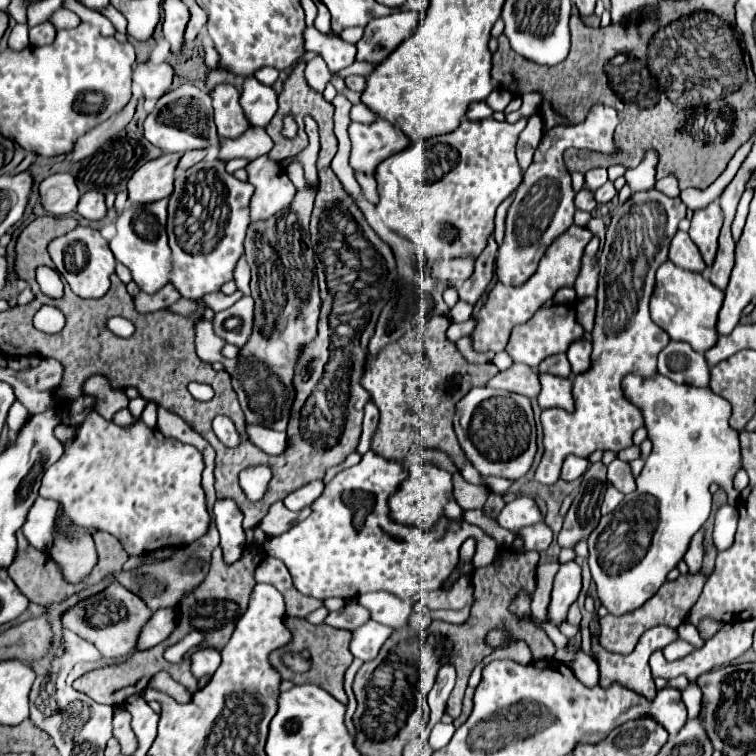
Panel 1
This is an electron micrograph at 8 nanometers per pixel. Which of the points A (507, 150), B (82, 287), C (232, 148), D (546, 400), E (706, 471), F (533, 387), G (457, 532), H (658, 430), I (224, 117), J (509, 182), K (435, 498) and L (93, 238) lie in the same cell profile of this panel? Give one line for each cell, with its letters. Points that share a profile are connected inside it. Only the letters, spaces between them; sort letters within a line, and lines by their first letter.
A J
B L
C
D
E H
F
G
I
K

